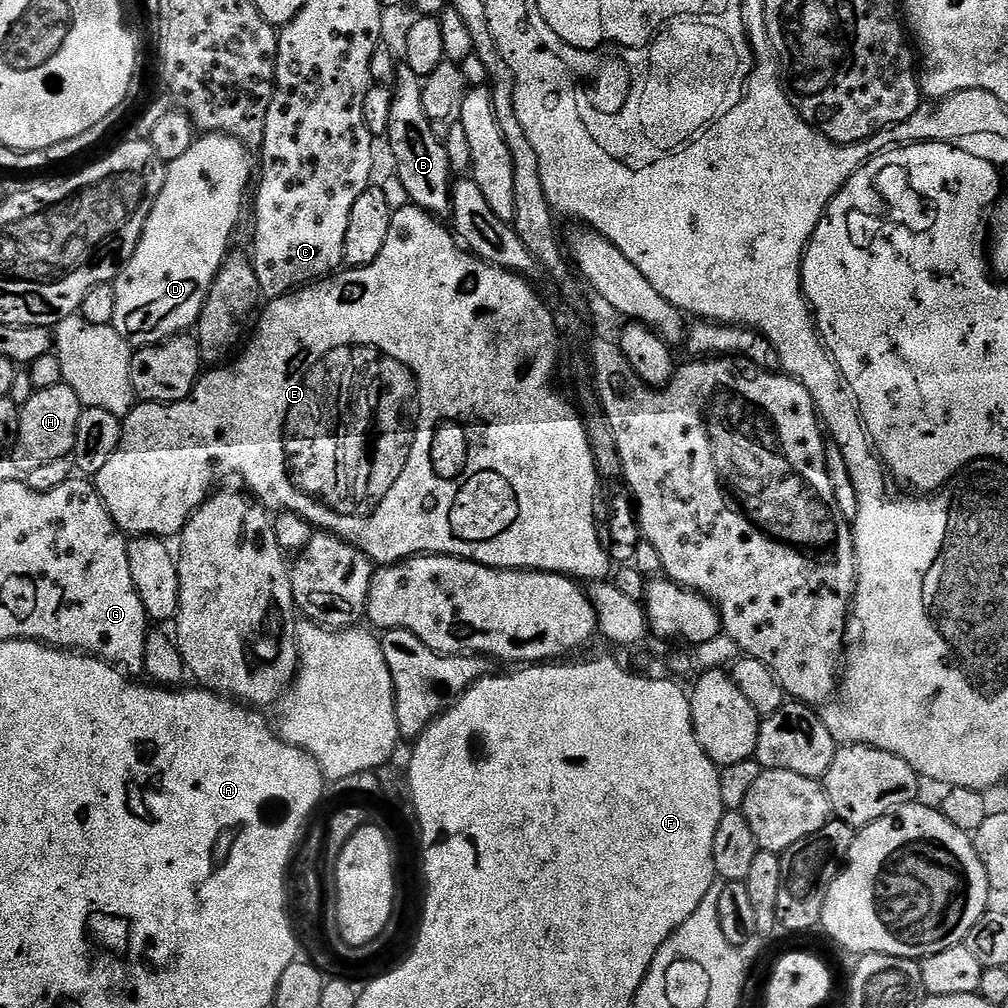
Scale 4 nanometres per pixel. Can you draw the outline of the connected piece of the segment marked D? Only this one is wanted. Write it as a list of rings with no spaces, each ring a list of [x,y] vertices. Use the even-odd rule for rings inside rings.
[[[209,132],[196,139],[190,146],[190,150],[186,150],[186,154],[182,154],[182,158],[174,158],[167,165],[162,194],[158,194],[158,202],[154,202],[154,210],[150,210],[150,218],[146,218],[146,226],[142,230],[142,238],[138,242],[134,254],[124,263],[124,267],[121,268],[114,281],[116,297],[114,298],[114,318],[111,325],[129,346],[160,344],[164,340],[169,340],[172,336],[178,336],[195,329],[196,323],[200,320],[200,315],[204,309],[206,298],[214,286],[214,278],[218,274],[218,270],[224,265],[224,259],[230,255],[230,249],[233,247],[233,245],[231,246],[232,235],[235,234],[236,227],[240,224],[240,215],[244,212],[244,199],[247,196],[249,199],[250,196],[248,179],[251,176],[253,179],[254,176],[254,160],[253,157],[251,160],[248,155],[250,155],[249,149],[238,138],[226,136],[223,132]]]

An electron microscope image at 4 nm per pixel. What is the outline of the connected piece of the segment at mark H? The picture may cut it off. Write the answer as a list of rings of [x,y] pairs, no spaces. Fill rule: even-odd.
[[[68,384],[42,388],[32,393],[32,397],[22,405],[22,430],[18,433],[18,442],[10,450],[12,460],[21,468],[21,473],[35,470],[45,462],[54,462],[54,458],[71,457],[74,438],[78,430],[78,418],[82,405],[78,394]]]

